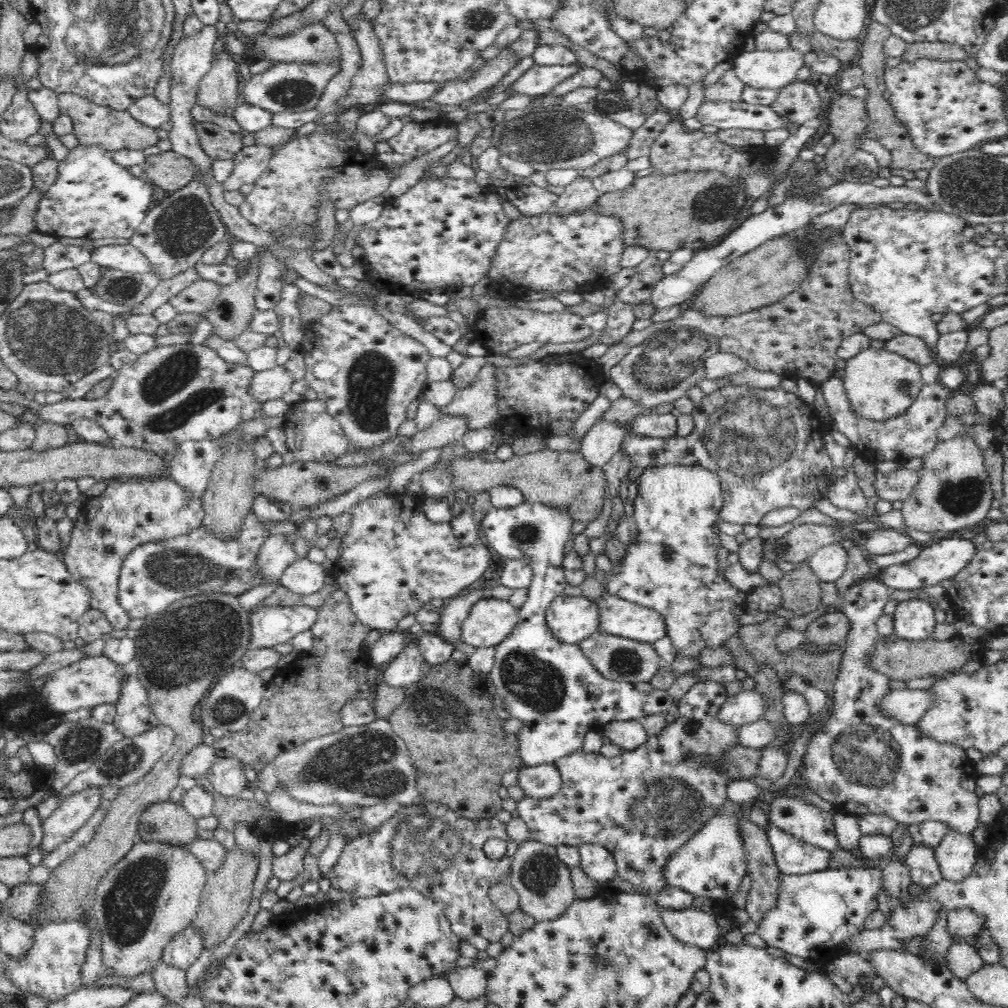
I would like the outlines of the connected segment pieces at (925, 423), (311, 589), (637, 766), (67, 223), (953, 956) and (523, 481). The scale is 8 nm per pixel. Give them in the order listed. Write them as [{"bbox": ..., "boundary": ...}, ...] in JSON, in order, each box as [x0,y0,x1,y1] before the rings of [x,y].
[{"bbox":[822,377,950,463],"boundary":[[[828,377],[822,384],[825,406],[828,407],[833,419],[830,428],[845,434],[846,438],[857,451],[859,460],[877,463],[883,460],[908,461],[911,458],[920,458],[928,454],[939,442],[936,430],[942,426],[947,417],[947,400],[950,398],[949,390],[940,382],[933,385],[924,385],[918,398],[908,407],[908,410],[896,418],[887,421],[874,422],[854,416],[849,407],[842,378]]]},{"bbox":[280,556,329,596],"boundary":[[[308,556],[296,559],[288,568],[284,569],[280,576],[281,586],[291,594],[306,596],[320,592],[329,574],[322,568],[320,563],[312,562]]]},{"bbox":[516,681,741,895],"boundary":[[[700,681],[676,702],[676,720],[667,723],[660,734],[652,734],[648,742],[644,742],[636,750],[606,758],[600,753],[588,753],[580,747],[572,754],[562,756],[555,764],[563,780],[560,790],[544,798],[525,794],[516,802],[519,817],[528,828],[528,840],[556,847],[562,844],[578,847],[600,844],[615,856],[619,876],[631,882],[637,889],[643,889],[652,895],[659,893],[668,886],[668,879],[664,875],[664,866],[668,864],[668,860],[701,830],[728,799],[726,788],[732,779],[723,770],[721,762],[724,762],[725,755],[734,746],[741,746],[741,726],[727,724],[718,719],[728,698],[728,692],[722,683]]]},{"bbox":[33,144,152,239],"boundary":[[[79,144],[59,161],[55,181],[42,193],[33,232],[56,238],[132,239],[150,211],[152,196],[151,183],[116,162],[102,145]]]},{"bbox":[945,942,984,982],"boundary":[[[954,942],[945,954],[945,965],[955,978],[966,982],[982,966],[984,959],[966,942]]]},{"bbox":[450,448,605,523],"boundary":[[[548,448],[536,452],[514,455],[506,462],[495,459],[494,461],[486,461],[479,455],[467,455],[463,457],[455,457],[450,464],[452,469],[452,477],[454,477],[454,489],[465,490],[469,494],[489,491],[496,485],[516,486],[523,492],[525,501],[532,503],[541,503],[550,509],[561,510],[567,512],[570,520],[573,522],[583,521],[589,523],[598,518],[602,511],[605,496],[605,470],[603,467],[594,466],[586,460],[581,452],[559,452]]]}]

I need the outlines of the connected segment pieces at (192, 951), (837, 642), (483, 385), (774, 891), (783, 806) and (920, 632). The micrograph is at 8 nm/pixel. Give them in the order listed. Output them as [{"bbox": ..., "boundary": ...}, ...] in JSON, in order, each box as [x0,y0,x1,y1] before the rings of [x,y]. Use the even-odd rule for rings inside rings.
[{"bbox":[161,923,204,971],"boundary":[[[190,923],[183,931],[175,934],[174,938],[166,945],[161,960],[186,971],[194,964],[204,949],[202,929],[196,927],[194,923]]]},{"bbox":[803,611,848,649],"boundary":[[[834,611],[810,622],[803,631],[803,642],[819,646],[819,649],[833,649],[842,646],[848,631],[848,617],[842,611]]]},{"bbox":[439,364,497,430],"boundary":[[[486,364],[471,383],[457,389],[454,398],[439,408],[439,416],[457,416],[465,420],[467,430],[480,430],[494,424],[497,418],[493,372],[496,367]]]},{"bbox":[741,817,784,924],"boundary":[[[749,817],[748,820],[744,820],[741,823],[741,827],[743,828],[744,849],[748,853],[750,880],[752,880],[745,910],[748,912],[750,920],[758,924],[763,920],[764,914],[773,906],[776,906],[776,901],[779,900],[778,896],[784,873],[780,871],[776,864],[774,849],[769,842],[768,834],[765,830],[751,822]]]},{"bbox":[769,793,840,852],"boundary":[[[779,793],[769,803],[769,824],[811,846],[832,852],[840,848],[832,813],[800,797]]]},{"bbox":[893,599,936,641],"boundary":[[[909,599],[895,608],[893,633],[898,639],[923,641],[932,636],[936,628],[936,616],[931,600]]]}]

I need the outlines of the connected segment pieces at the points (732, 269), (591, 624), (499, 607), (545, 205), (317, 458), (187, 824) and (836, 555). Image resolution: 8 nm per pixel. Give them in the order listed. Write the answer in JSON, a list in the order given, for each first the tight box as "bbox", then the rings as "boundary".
[{"bbox":[688,238,808,317],"boundary":[[[774,238],[760,244],[756,249],[746,252],[733,262],[725,263],[720,270],[708,278],[688,308],[705,317],[738,316],[763,306],[783,300],[790,292],[800,286],[808,274],[808,263],[796,255],[796,238]]]},{"bbox":[545,595,599,645],"boundary":[[[561,595],[554,598],[545,610],[547,629],[564,645],[579,645],[599,630],[599,610],[583,595]]]},{"bbox":[460,595,518,649],"boundary":[[[487,595],[472,606],[462,622],[460,639],[475,649],[497,646],[512,632],[518,621],[517,608],[509,600]]]},{"bbox":[506,175,559,219],"boundary":[[[515,175],[515,185],[507,187],[506,194],[507,200],[520,211],[521,216],[528,219],[548,213],[559,197],[554,192],[534,185],[528,177],[518,175]]]},{"bbox":[282,399,351,463],"boundary":[[[305,399],[294,403],[288,414],[284,416],[282,427],[290,437],[288,450],[293,452],[293,458],[296,461],[330,463],[351,447],[341,424],[330,416],[326,405],[318,399]]]},{"bbox":[137,802,198,847],"boundary":[[[156,802],[140,815],[137,842],[189,847],[198,838],[197,826],[197,820],[186,812],[181,803]]]},{"bbox":[809,543,848,582],"boundary":[[[832,543],[816,549],[809,558],[809,567],[822,582],[836,582],[848,564],[848,552],[840,543]]]}]

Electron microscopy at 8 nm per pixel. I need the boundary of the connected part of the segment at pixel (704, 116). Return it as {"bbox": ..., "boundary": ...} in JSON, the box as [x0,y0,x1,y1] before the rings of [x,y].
{"bbox":[695,98,800,134],"boundary":[[[701,98],[695,117],[702,125],[713,125],[718,129],[747,128],[752,130],[788,130],[794,134],[800,123],[784,117],[771,105],[749,105],[747,102],[730,100],[708,100]]]}

